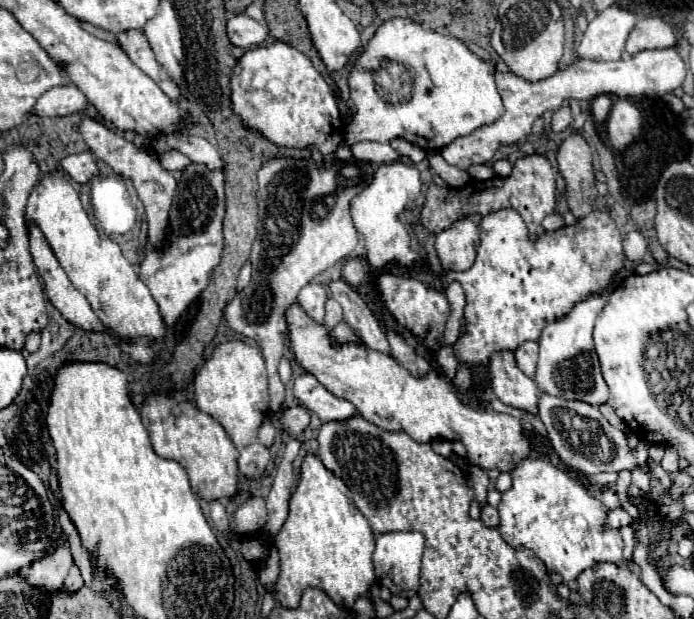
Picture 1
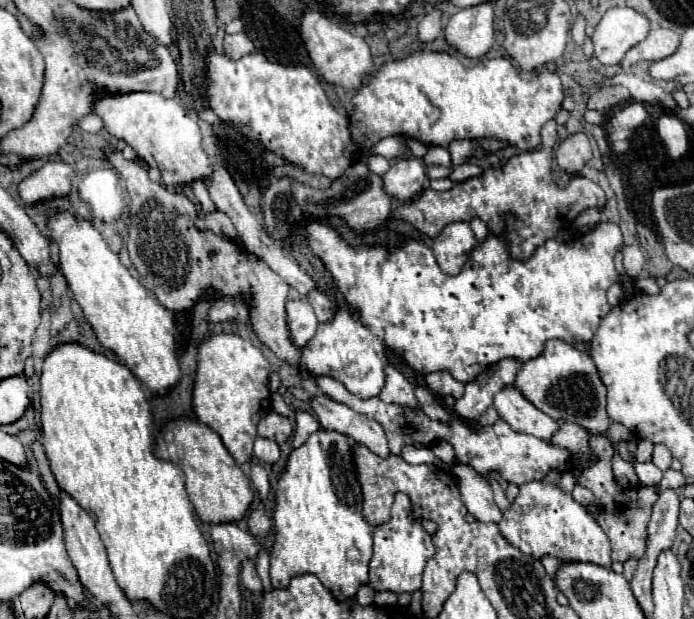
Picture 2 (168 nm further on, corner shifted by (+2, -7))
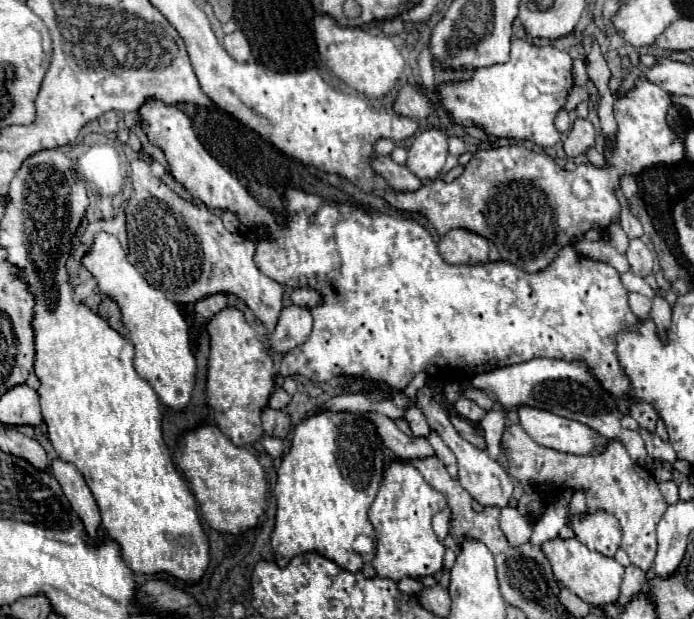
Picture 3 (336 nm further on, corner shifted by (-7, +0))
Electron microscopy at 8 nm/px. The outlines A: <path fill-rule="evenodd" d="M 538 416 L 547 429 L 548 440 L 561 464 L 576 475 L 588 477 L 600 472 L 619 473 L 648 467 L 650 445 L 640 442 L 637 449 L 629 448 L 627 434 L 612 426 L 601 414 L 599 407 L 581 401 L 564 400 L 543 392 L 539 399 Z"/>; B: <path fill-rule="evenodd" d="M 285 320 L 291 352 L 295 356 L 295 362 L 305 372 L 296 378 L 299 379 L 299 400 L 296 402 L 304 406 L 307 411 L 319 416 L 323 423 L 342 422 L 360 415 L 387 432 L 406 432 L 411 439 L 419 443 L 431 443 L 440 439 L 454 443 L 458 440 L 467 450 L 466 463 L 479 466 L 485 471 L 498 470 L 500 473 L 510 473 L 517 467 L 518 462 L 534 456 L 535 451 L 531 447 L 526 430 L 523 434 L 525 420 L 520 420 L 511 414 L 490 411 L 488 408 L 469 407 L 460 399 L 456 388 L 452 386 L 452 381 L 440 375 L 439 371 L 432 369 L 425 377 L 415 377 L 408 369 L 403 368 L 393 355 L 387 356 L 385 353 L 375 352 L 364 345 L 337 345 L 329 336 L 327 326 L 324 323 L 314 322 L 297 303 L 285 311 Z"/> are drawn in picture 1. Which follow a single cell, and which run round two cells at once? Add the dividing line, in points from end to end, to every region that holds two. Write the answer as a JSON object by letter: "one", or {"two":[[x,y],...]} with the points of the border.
{"A":"one","B":{"two":[[305,373],[311,373],[331,392],[347,399],[356,408],[358,414]]}}

